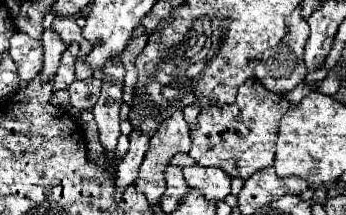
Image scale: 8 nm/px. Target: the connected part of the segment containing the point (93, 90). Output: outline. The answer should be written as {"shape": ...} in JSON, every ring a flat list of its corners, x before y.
{"shape":[[84,79,84,81,74,81,74,85,70,85,70,105,76,109,92,109,92,105,98,101,100,95,100,79]]}

